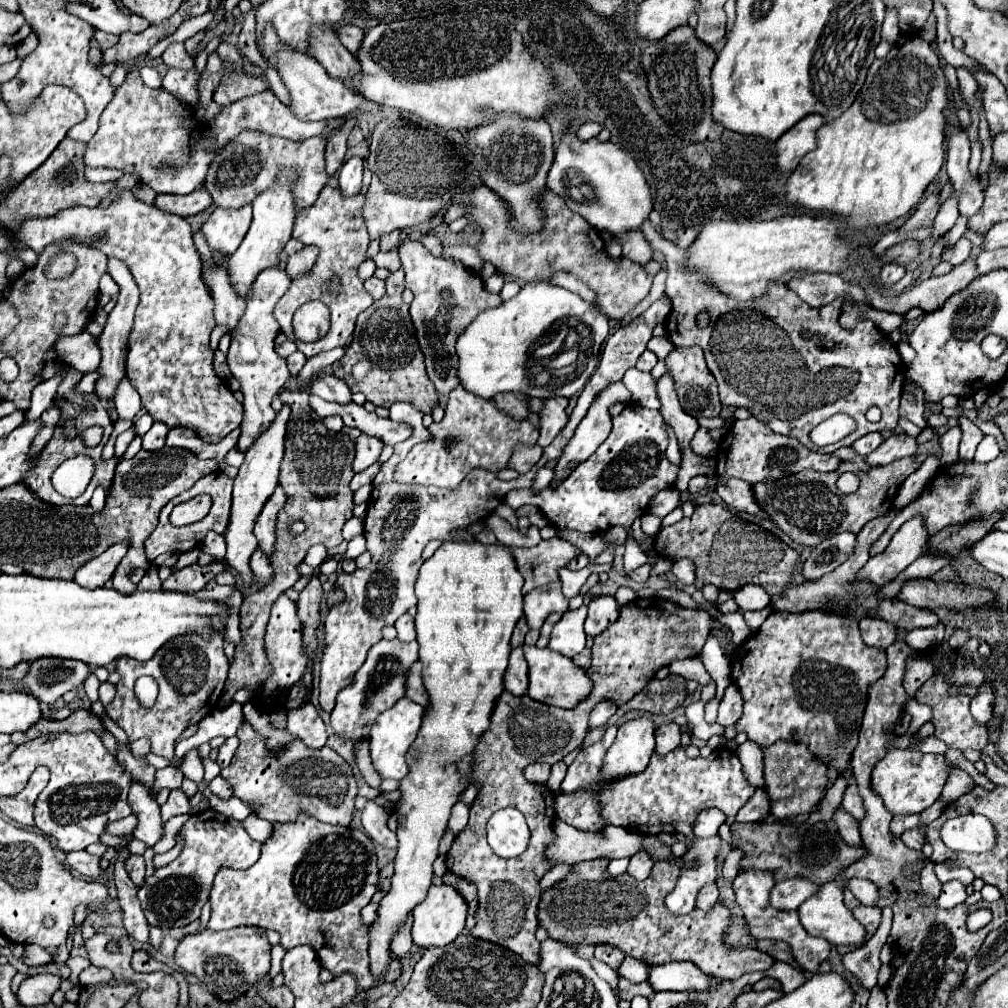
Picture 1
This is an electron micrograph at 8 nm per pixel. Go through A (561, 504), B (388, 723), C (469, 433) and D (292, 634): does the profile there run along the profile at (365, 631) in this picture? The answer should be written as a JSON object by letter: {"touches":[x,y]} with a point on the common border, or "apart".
{"A":{"touches":[514,489]},"B":"apart","C":{"touches":[433,485]},"D":"apart"}

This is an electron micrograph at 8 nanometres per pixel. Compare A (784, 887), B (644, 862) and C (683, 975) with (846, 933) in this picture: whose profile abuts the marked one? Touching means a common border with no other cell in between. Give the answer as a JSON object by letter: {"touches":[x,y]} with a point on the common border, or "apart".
{"A":{"touches":[811,897]},"B":"apart","C":"apart"}

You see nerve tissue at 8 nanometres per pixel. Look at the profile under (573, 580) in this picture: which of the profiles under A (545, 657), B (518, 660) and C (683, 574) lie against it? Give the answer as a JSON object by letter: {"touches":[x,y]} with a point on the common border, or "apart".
{"A":"apart","B":"apart","C":"apart"}

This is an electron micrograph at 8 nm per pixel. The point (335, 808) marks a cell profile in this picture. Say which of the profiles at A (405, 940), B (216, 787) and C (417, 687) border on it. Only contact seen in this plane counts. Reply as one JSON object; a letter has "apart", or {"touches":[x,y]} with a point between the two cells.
{"A":"apart","B":{"touches":[229,784]},"C":"apart"}

